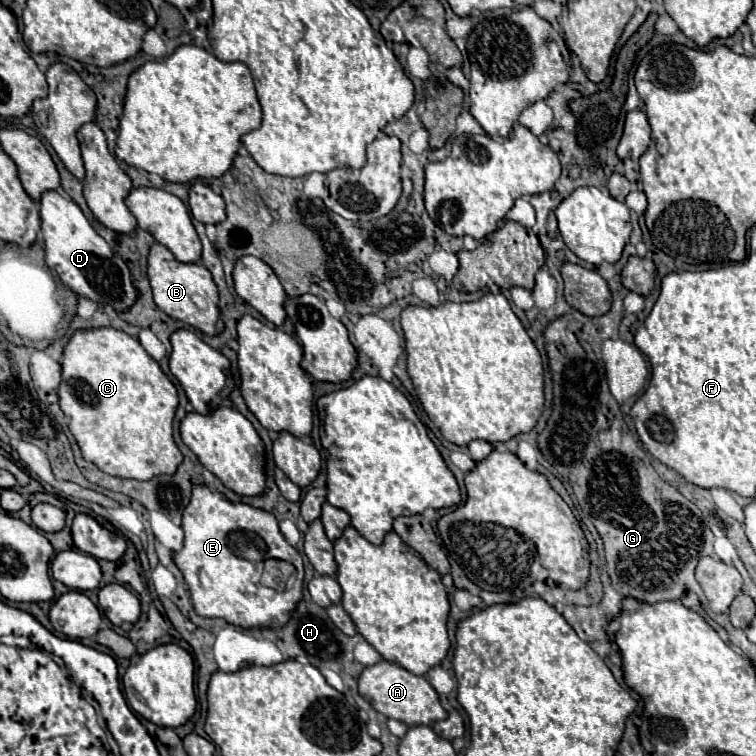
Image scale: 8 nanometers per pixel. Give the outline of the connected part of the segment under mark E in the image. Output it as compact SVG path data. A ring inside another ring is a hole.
M196 484L192 488L192 498L182 512L182 530L184 546L172 554L172 560L188 584L190 598L198 616L224 618L226 622L242 628L278 628L286 624L286 618L290 618L294 606L302 598L304 572L302 556L284 540L274 514L250 504L234 504L220 492L212 492L204 484ZM244 536L256 536L252 544L258 548L244 550L248 548L248 540ZM246 558L280 558L294 564L298 572L294 586L284 592L262 586L262 562L250 562Z

